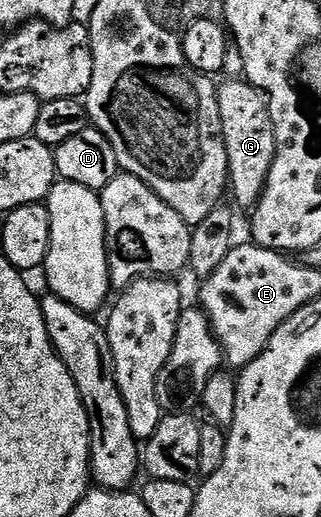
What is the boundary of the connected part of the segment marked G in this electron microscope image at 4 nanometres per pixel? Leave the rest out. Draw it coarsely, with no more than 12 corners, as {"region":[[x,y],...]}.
{"region":[[217,84],[231,196],[256,208],[277,153],[269,100]]}

